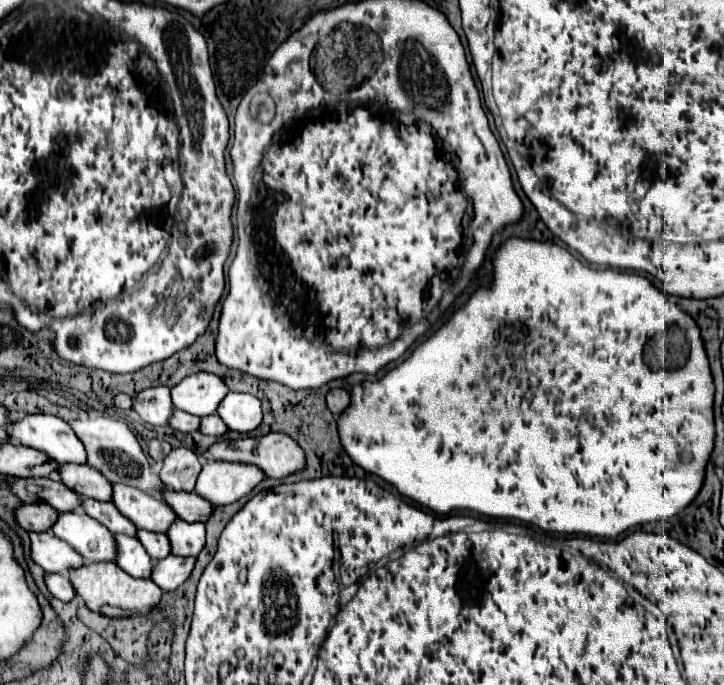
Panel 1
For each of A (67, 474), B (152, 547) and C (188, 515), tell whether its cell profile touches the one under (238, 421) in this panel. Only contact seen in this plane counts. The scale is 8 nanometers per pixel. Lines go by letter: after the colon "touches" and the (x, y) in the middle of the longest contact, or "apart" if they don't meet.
A: apart
B: apart
C: apart

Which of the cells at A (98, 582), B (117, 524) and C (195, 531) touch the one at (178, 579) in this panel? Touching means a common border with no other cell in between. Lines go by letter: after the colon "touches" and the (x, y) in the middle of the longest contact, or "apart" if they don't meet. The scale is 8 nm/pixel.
A: touches (157, 584)
B: apart
C: touches (183, 556)

